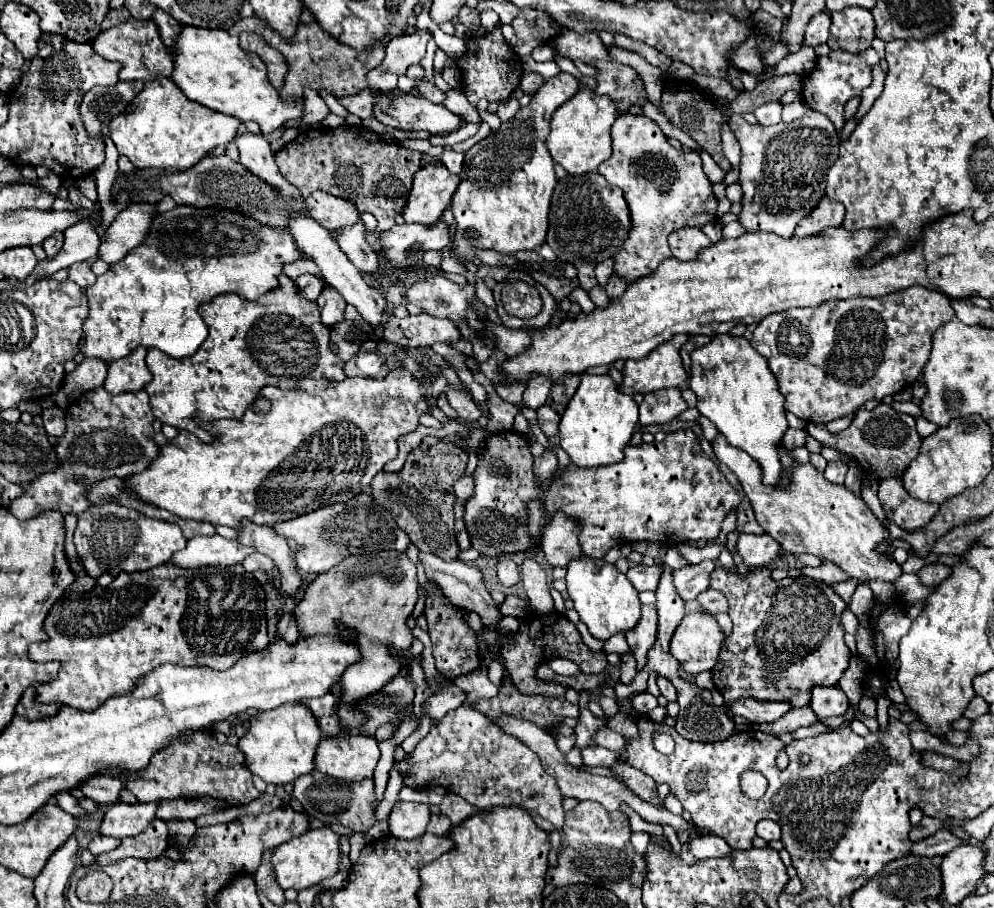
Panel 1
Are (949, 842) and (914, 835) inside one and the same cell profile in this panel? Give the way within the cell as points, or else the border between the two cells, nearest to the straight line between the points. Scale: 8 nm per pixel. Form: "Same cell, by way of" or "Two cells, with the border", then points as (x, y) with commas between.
Two cells, with the border (913, 843), (918, 842), (918, 840), (924, 840), (928, 838), (928, 836), (933, 836), (939, 829), (949, 828)

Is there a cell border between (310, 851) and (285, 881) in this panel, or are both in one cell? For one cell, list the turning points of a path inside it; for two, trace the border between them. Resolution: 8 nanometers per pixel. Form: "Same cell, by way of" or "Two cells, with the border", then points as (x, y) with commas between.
Same cell, by way of (287, 882)

